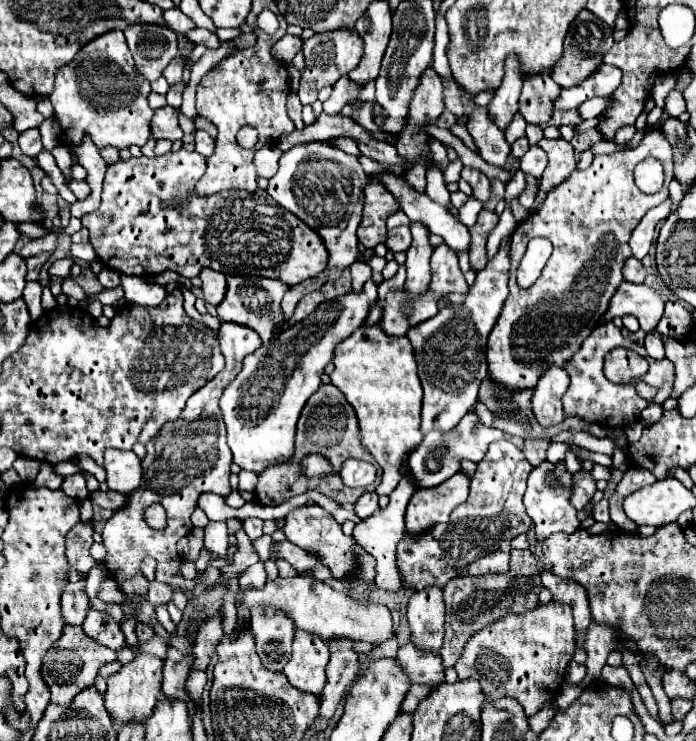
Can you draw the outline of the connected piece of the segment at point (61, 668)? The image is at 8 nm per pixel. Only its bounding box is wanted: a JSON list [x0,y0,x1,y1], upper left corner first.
[41,627,117,707]

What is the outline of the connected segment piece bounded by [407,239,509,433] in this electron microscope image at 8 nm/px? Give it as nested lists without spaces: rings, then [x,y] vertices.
[[[509,239],[501,241],[499,253],[487,263],[487,267],[477,273],[475,283],[471,285],[463,305],[455,305],[449,313],[449,307],[443,307],[433,319],[419,323],[409,329],[407,337],[413,345],[419,377],[425,391],[423,411],[421,411],[421,431],[451,431],[457,421],[477,403],[477,389],[487,377],[485,365],[485,345],[487,337],[503,309],[509,279]]]

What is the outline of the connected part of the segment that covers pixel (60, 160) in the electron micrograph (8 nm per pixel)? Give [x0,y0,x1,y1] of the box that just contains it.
[51,143,73,183]

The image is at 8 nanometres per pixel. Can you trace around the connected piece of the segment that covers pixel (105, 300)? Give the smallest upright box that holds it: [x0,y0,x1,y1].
[91,287,123,305]

